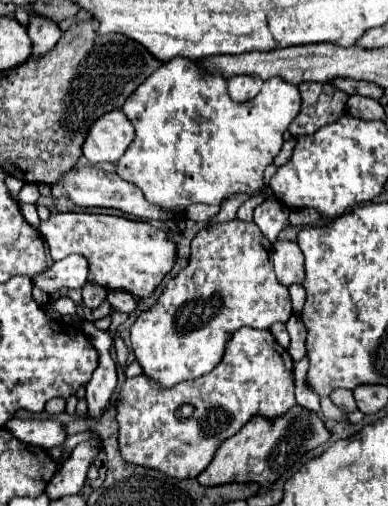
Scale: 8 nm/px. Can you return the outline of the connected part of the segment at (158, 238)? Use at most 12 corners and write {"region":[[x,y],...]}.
{"region":[[54,212],[50,256],[82,254],[94,282],[146,298],[176,246],[148,222]]}

